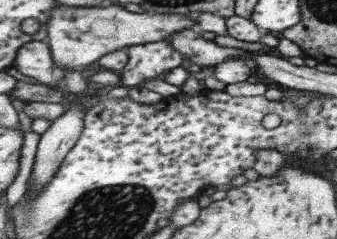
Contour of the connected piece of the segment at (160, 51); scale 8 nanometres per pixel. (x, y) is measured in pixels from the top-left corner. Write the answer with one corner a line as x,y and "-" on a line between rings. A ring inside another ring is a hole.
168,42
153,45
129,46
129,63
120,71
123,87
133,88
143,81
155,79
170,69
181,67
183,52

